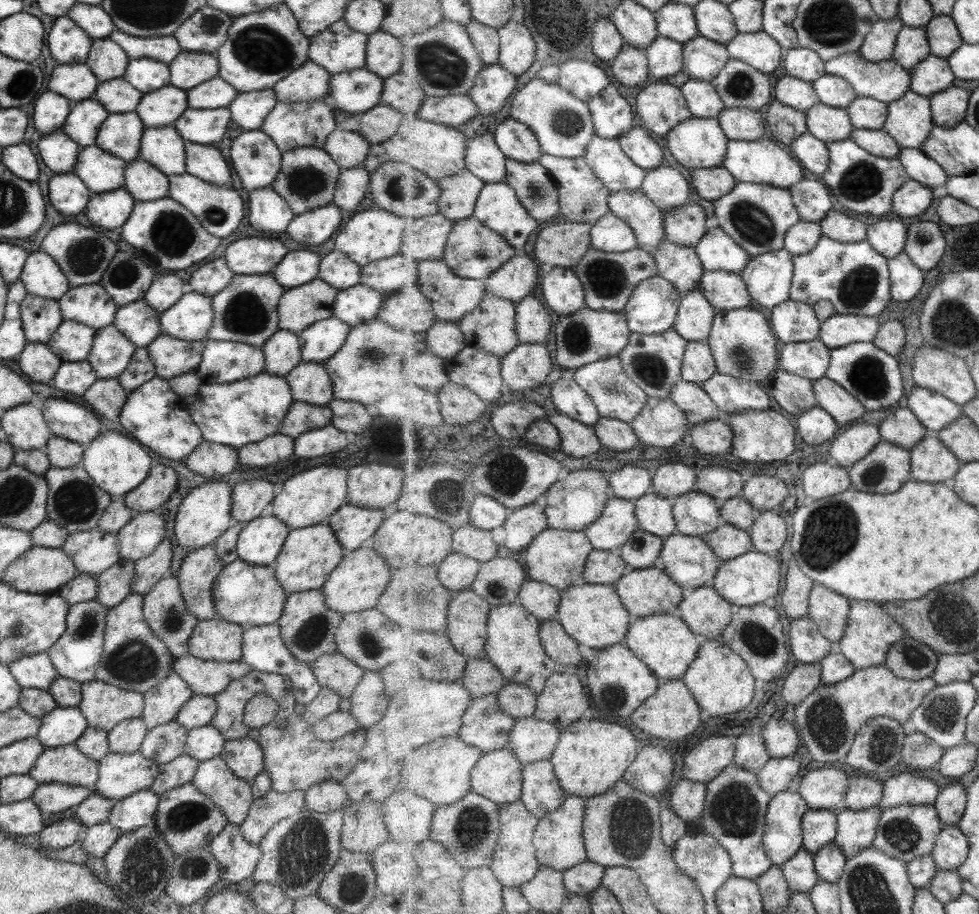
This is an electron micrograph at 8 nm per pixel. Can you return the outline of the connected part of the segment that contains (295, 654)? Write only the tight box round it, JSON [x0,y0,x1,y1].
[276,588,341,666]

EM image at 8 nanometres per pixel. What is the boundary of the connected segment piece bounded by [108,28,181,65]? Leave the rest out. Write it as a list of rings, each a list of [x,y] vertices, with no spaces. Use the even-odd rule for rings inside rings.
[[[115,28],[108,38],[123,49],[128,59],[155,59],[168,65],[181,50],[172,34],[155,38],[139,38]]]

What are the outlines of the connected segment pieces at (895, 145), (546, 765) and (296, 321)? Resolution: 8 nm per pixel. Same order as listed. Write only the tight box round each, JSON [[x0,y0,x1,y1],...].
[[852,129,902,158],[522,760,569,818],[277,278,337,334]]

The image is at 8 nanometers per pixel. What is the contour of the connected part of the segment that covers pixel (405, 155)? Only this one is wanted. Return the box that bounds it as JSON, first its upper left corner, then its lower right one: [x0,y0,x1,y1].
[361,117,467,181]

